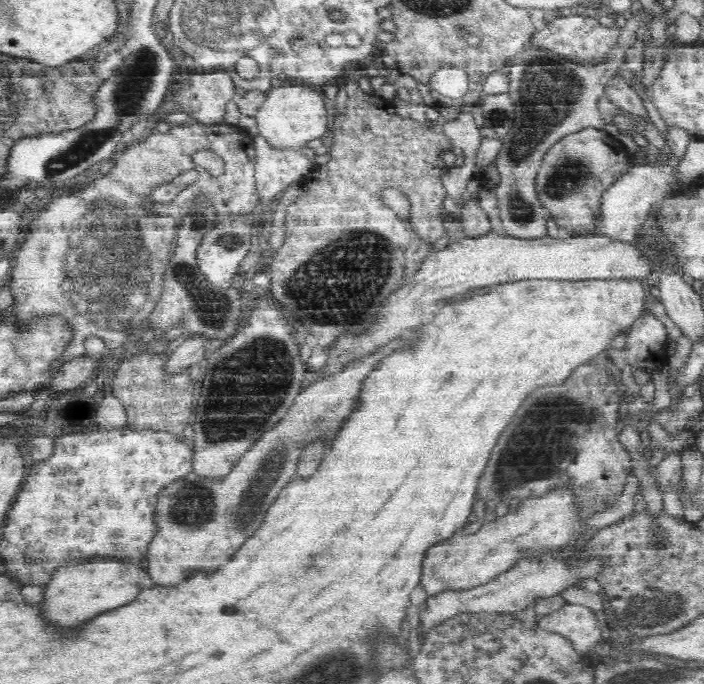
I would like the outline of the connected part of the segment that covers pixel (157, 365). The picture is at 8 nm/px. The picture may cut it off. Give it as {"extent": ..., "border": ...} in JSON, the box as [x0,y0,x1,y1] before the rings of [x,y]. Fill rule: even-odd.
{"extent":[106,346,196,432],"border":[[[173,346],[163,352],[135,350],[134,356],[119,362],[116,375],[106,391],[119,398],[126,409],[127,423],[132,429],[152,429],[160,432],[184,432],[190,416],[195,412],[194,389],[196,380],[187,371],[176,376],[165,376],[164,367]]]}

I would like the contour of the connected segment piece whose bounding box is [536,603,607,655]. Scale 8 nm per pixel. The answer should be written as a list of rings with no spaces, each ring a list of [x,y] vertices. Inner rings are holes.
[[[567,603],[556,612],[538,616],[536,626],[561,634],[573,644],[575,651],[582,655],[588,654],[590,648],[607,639],[607,628],[602,626],[596,617],[586,607]]]

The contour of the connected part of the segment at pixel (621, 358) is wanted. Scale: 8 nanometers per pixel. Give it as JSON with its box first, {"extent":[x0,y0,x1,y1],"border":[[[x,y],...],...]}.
{"extent":[608,314,669,372],"border":[[[643,314],[631,324],[628,333],[625,349],[610,348],[608,352],[608,357],[614,359],[620,372],[626,364],[630,364],[632,372],[636,368],[652,372],[669,360],[666,351],[668,332],[654,315]]]}

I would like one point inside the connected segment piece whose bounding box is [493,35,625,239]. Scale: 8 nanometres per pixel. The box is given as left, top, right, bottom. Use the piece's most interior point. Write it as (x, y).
(549, 103)

